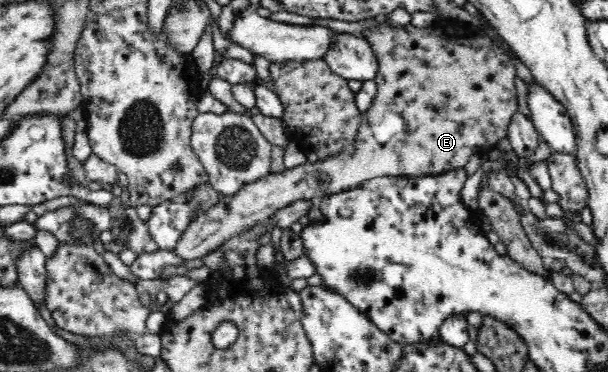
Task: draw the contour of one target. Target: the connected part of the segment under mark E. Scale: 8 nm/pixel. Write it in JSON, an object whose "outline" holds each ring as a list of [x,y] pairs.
{"outline":[[[388,18],[376,21],[372,28],[362,30],[362,37],[370,43],[378,65],[374,78],[378,94],[374,104],[364,114],[357,151],[349,158],[340,155],[334,159],[318,160],[313,165],[304,163],[293,169],[286,168],[280,174],[269,173],[252,184],[244,185],[232,198],[214,207],[208,215],[202,215],[198,220],[189,223],[172,248],[178,258],[202,258],[231,234],[256,222],[268,224],[277,210],[286,208],[290,202],[296,200],[329,197],[354,190],[378,176],[421,177],[462,169],[472,154],[479,153],[484,148],[492,149],[501,138],[507,136],[510,116],[517,109],[514,82],[516,69],[503,49],[493,44],[491,37],[470,34],[470,42],[464,44],[448,36],[448,28],[416,28],[409,24],[397,29],[390,26]]]}

